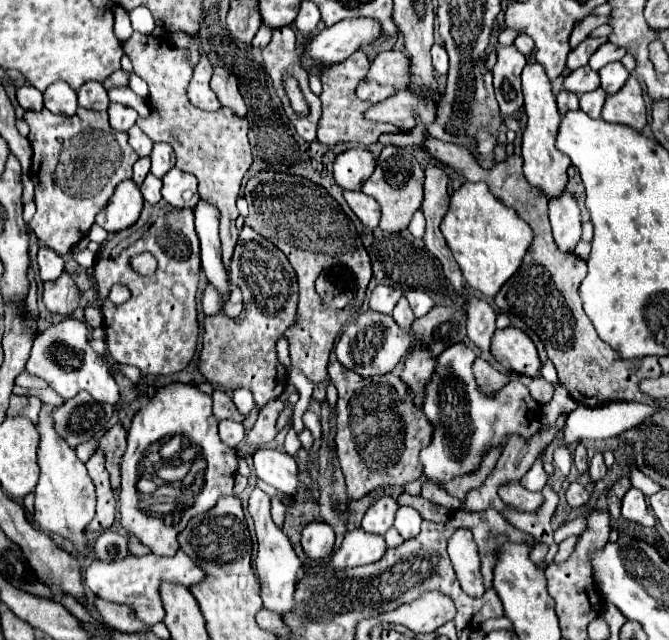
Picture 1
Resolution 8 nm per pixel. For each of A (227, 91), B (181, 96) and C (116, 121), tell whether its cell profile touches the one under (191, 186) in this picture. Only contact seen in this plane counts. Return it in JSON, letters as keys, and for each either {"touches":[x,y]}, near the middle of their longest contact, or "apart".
{"A":"apart","B":{"touches":[193,176]},"C":"apart"}

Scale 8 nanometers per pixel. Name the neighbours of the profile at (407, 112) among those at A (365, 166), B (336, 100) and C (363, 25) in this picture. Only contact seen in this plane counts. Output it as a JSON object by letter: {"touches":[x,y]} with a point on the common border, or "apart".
{"A":"apart","B":{"touches":[379,122]},"C":"apart"}

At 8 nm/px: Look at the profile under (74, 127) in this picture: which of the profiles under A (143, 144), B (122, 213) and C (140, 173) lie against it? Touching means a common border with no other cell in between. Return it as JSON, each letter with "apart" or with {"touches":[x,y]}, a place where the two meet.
{"A":{"touches":[131,146]},"B":{"touches":[110,198]},"C":{"touches":[132,168]}}

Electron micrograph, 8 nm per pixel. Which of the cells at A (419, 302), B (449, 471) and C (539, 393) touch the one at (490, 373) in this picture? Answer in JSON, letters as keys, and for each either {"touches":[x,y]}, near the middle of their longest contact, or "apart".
{"A":"apart","B":{"touches":[478,384]},"C":"apart"}

